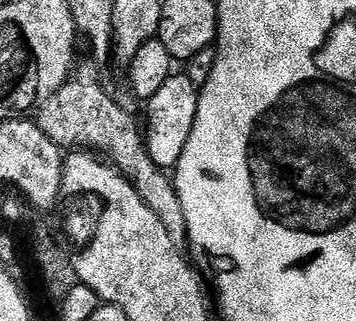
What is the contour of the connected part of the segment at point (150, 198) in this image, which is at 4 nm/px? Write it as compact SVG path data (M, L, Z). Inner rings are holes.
M66 81L59 91L55 91L55 95L51 95L51 99L47 99L47 103L36 110L35 123L43 135L47 135L51 143L60 145L62 150L92 151L114 165L131 183L131 187L139 191L139 199L143 199L143 203L147 203L147 207L159 215L159 223L167 227L171 243L178 247L188 246L183 203L179 203L174 178L151 159L142 126L137 126L132 115L103 86L93 81Z

